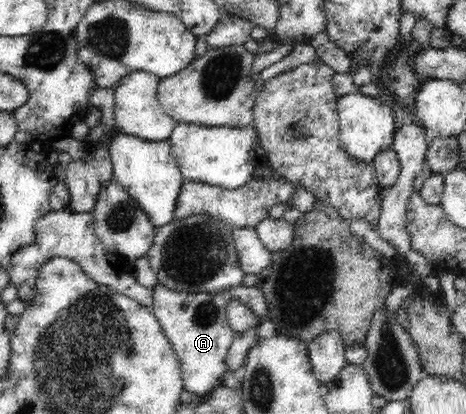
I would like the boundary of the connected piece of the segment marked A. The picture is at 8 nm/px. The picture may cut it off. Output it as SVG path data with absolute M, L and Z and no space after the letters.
M161 283L153 290L151 310L177 353L184 388L191 394L206 395L220 384L219 378L227 371L225 358L236 338L226 316L227 300L220 291L192 294L171 290Z

